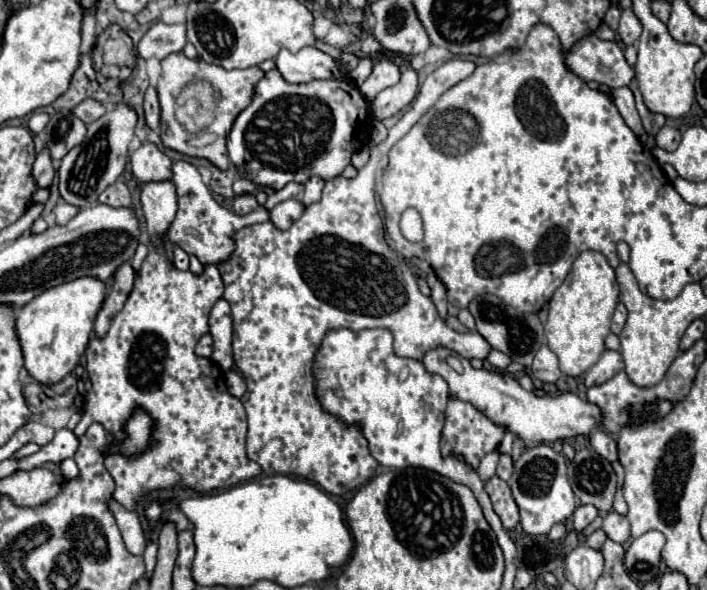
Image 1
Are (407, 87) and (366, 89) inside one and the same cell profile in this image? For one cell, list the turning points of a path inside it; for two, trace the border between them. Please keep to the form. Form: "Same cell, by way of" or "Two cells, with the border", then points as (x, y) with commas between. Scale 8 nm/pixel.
Two cells, with the border (372, 102), (383, 89), (392, 87), (400, 81), (402, 69)

